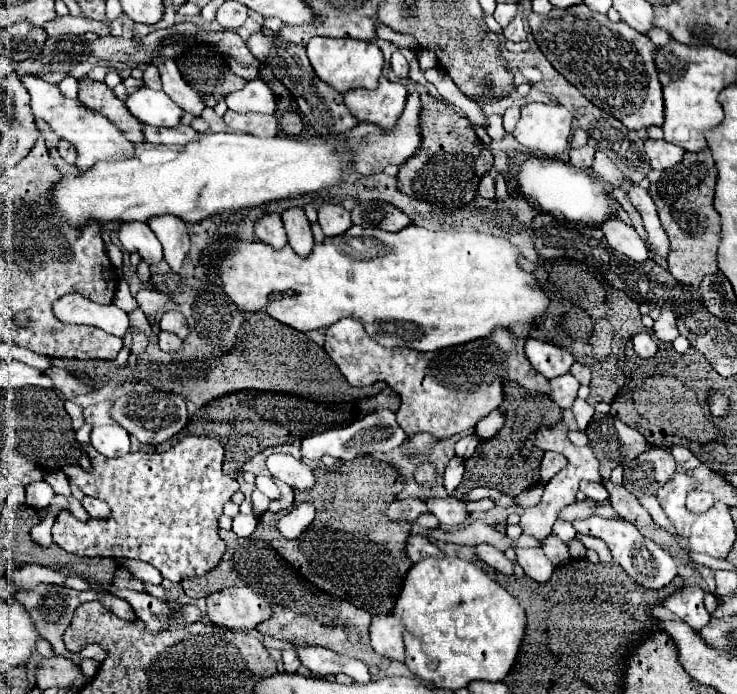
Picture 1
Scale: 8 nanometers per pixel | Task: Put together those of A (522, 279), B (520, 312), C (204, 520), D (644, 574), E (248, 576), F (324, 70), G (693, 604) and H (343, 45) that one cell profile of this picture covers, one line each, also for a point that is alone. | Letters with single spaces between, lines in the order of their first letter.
A B
C
D
E
F H
G

